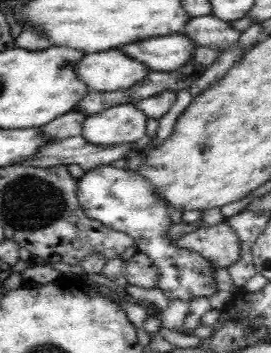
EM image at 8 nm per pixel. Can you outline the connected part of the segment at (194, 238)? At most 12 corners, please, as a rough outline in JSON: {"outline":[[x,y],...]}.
{"outline":[[227,221],[185,234],[185,248],[217,267],[240,259],[240,237]]}

